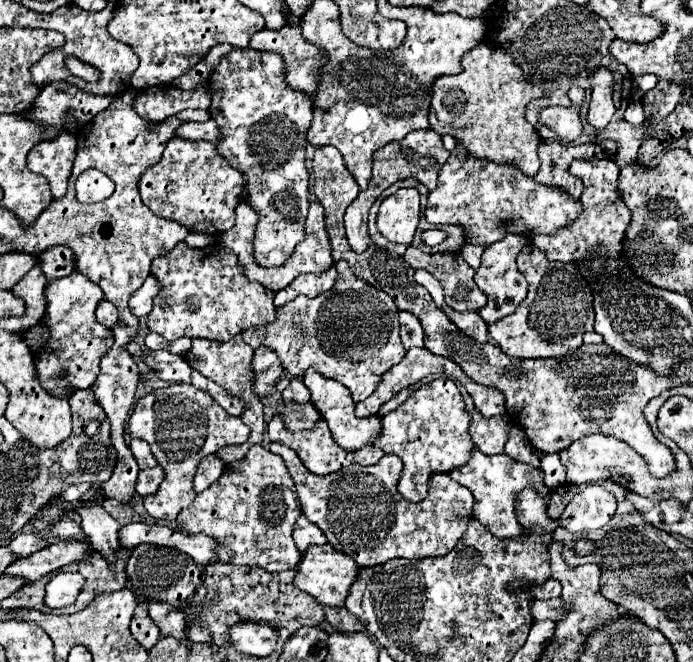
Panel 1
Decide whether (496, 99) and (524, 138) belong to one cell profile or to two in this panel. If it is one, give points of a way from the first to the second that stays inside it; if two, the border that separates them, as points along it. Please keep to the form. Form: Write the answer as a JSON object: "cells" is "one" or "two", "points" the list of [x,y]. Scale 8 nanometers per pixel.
{"cells":"one","points":[[510,130]]}

